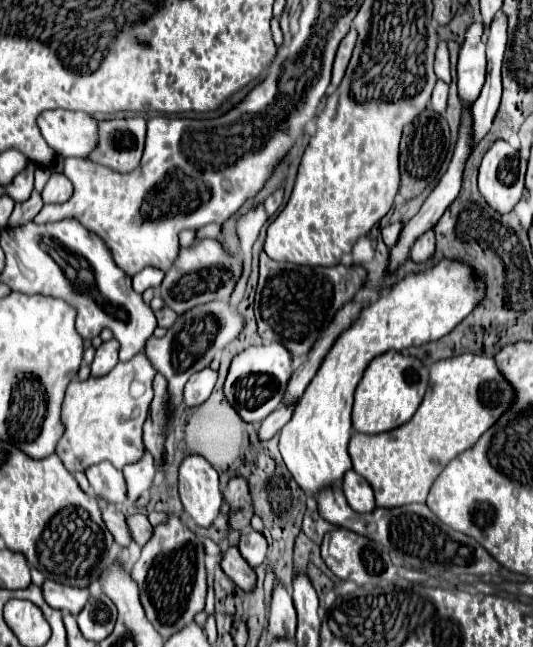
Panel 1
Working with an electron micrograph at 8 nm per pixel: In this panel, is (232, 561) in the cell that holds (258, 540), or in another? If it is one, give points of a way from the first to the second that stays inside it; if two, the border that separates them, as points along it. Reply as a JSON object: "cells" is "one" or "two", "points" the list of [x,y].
{"cells":"two","points":[[237,547],[240,550],[242,557],[244,557],[244,559],[250,564],[250,567],[254,568]]}

